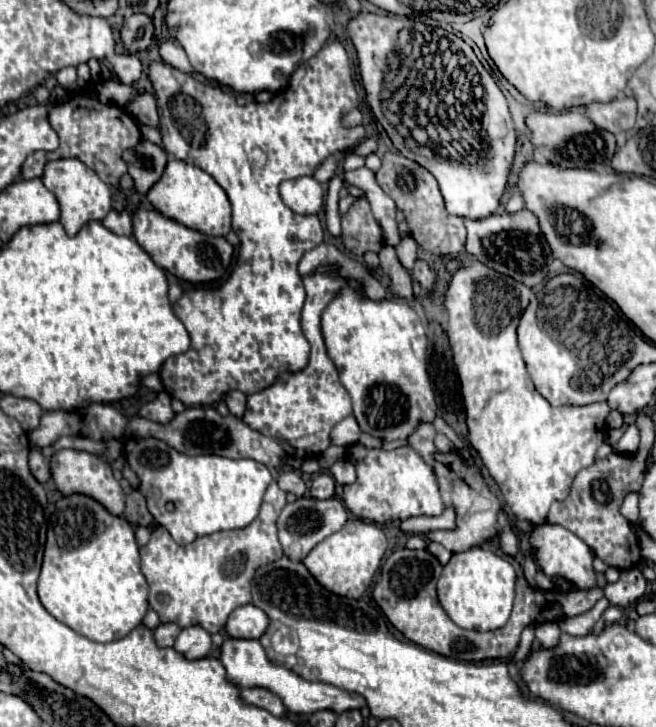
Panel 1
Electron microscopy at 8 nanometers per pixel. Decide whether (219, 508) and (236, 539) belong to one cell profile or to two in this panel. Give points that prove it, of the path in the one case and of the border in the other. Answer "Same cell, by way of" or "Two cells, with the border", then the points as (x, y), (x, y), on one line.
Two cells, with the border (175, 540), (178, 544), (186, 545), (191, 544), (202, 536), (214, 534), (214, 532), (245, 528), (258, 516), (264, 494), (269, 485)

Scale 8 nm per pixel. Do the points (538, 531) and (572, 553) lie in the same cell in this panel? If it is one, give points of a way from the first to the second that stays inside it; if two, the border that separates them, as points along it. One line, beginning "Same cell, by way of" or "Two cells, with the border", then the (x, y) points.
Same cell, by way of (546, 537), (551, 547), (563, 555)

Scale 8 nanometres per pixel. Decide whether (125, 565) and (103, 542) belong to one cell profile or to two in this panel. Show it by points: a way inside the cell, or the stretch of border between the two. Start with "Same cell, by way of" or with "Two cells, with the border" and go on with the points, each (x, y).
Same cell, by way of (116, 565)

